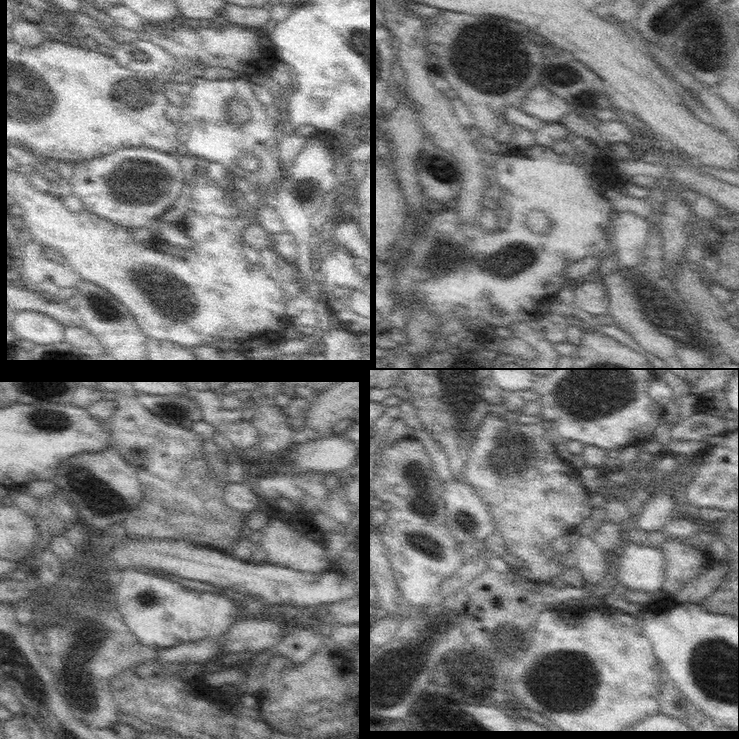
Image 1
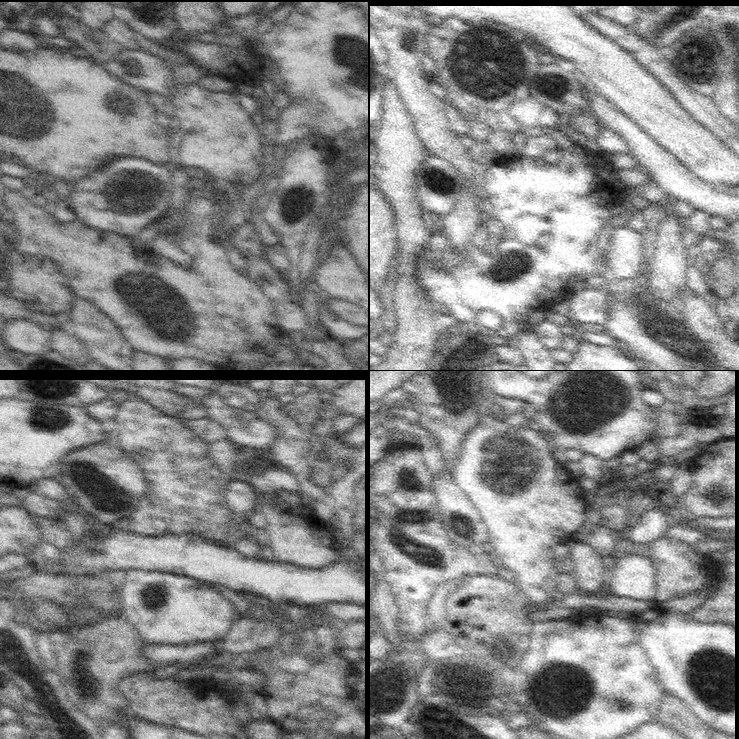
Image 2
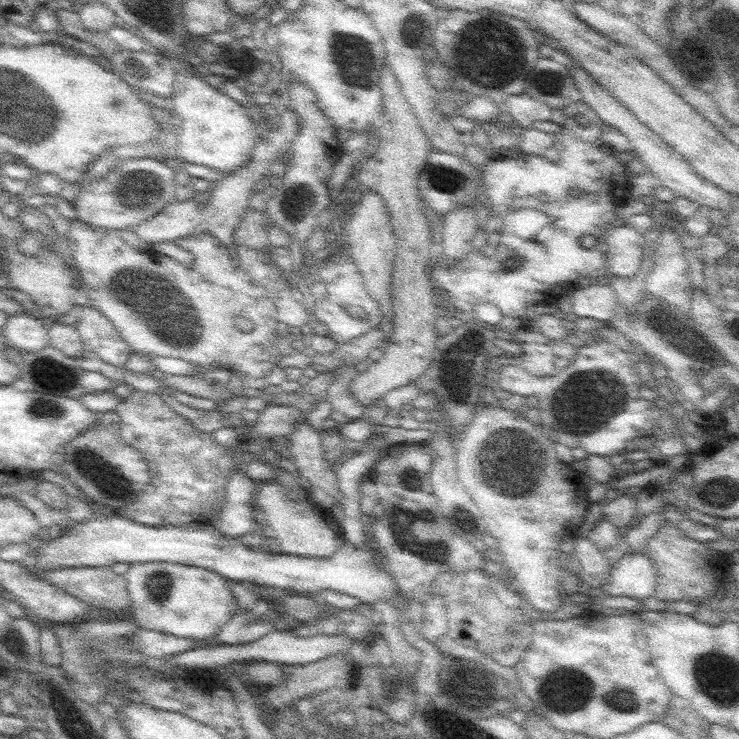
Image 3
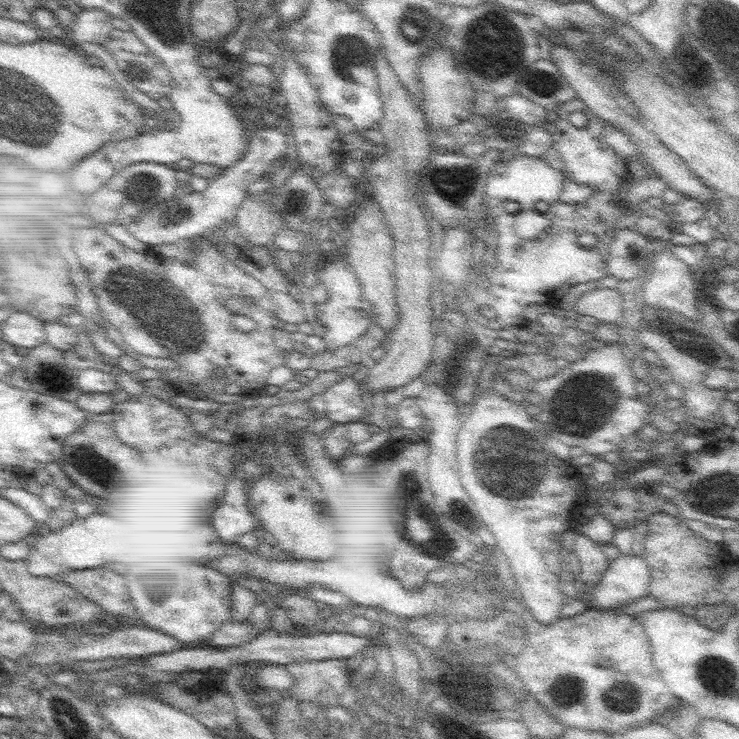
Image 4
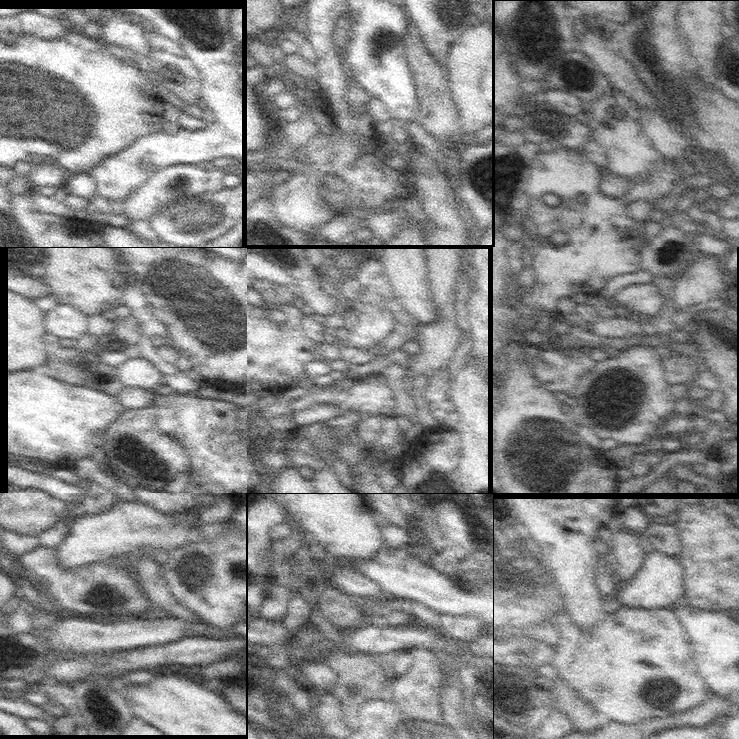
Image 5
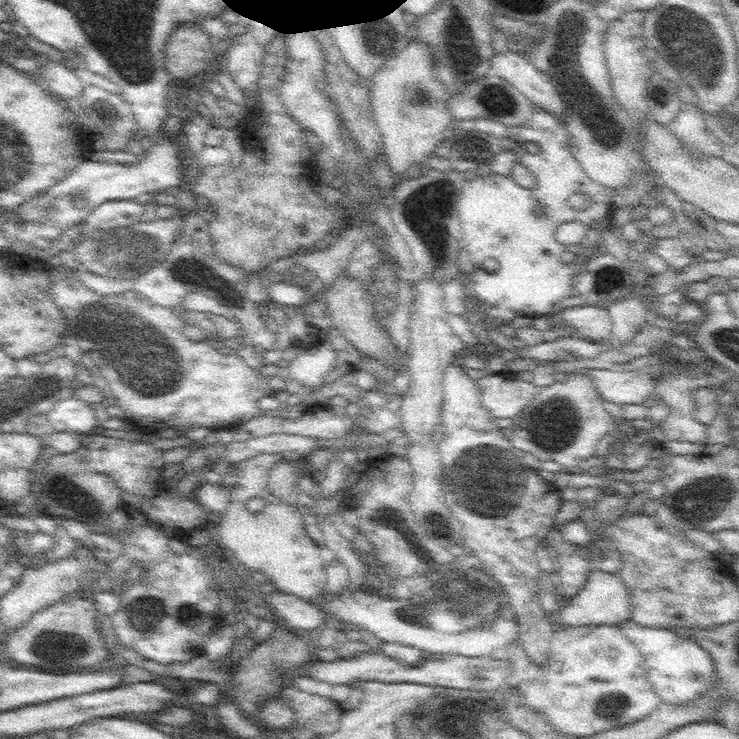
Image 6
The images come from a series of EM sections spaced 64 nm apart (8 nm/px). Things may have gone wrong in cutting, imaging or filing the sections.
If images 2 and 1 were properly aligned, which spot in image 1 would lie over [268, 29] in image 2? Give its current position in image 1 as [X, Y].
[277, 18]

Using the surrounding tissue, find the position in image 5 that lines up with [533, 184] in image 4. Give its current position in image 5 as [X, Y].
[572, 176]

